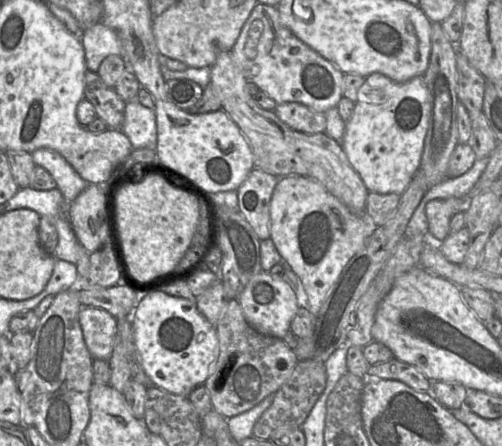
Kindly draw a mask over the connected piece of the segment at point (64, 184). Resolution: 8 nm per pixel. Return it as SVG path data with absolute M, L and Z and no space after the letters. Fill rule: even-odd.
M40 148L32 153L32 158L36 165L45 168L53 176L66 202L72 202L88 185L57 151Z

